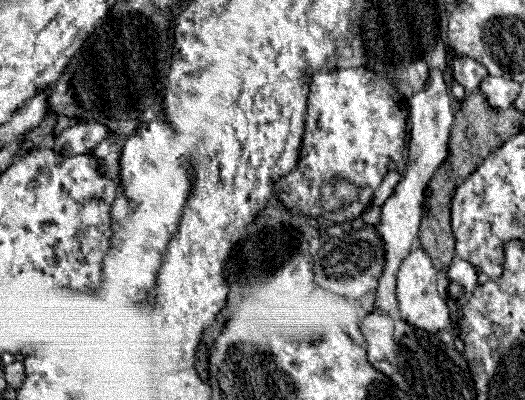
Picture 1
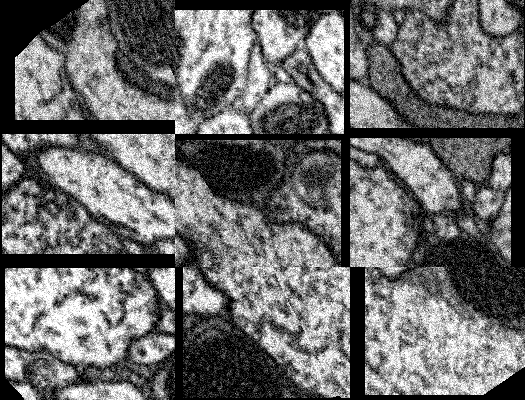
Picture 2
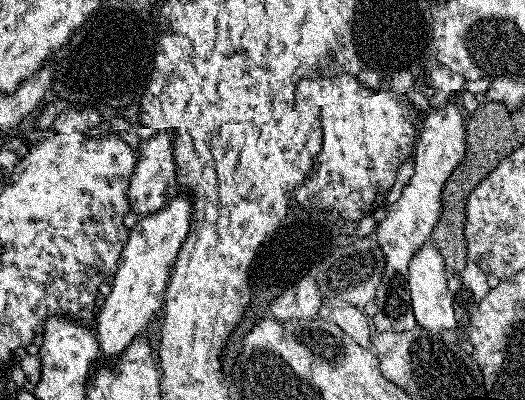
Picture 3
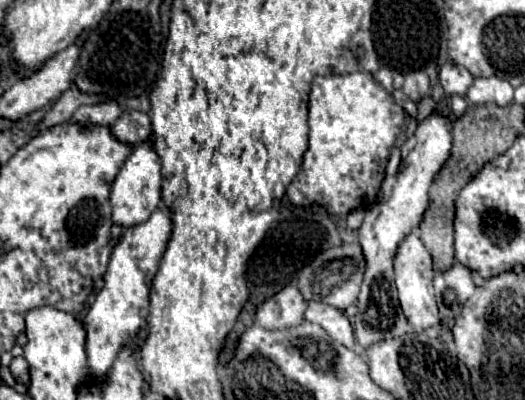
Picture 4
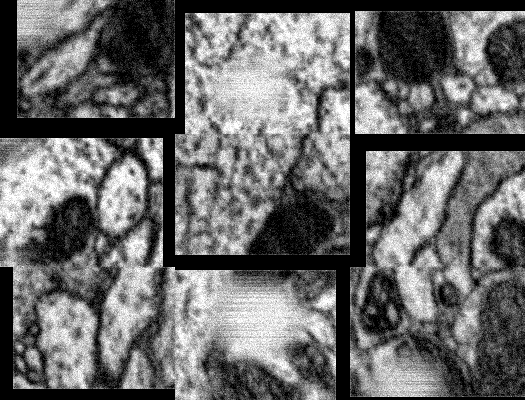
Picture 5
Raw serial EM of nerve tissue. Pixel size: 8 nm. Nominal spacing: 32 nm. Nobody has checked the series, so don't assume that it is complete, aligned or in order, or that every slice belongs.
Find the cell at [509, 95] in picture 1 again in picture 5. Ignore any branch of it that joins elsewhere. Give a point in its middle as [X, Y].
[488, 100]

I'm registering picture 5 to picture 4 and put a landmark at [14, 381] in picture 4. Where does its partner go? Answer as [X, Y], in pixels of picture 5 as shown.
[26, 370]

